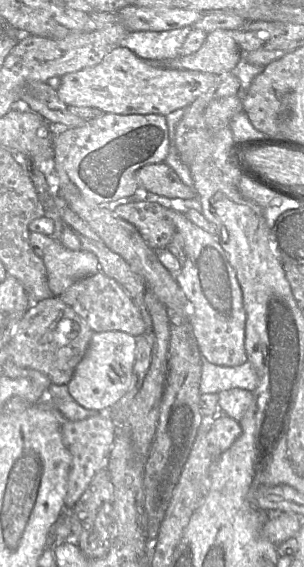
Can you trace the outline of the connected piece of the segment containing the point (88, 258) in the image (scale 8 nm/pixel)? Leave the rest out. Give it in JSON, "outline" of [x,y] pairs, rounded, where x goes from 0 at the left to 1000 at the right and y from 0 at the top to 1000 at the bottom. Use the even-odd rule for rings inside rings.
{"outline":[[[168,420],[138,451],[155,476],[158,503],[178,522],[194,522],[240,499],[326,478],[319,453],[296,443],[214,437]]]}

